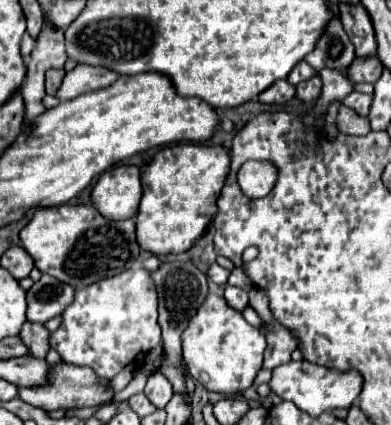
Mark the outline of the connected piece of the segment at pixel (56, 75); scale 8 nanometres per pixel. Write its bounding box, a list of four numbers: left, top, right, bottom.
[46,69,66,95]

